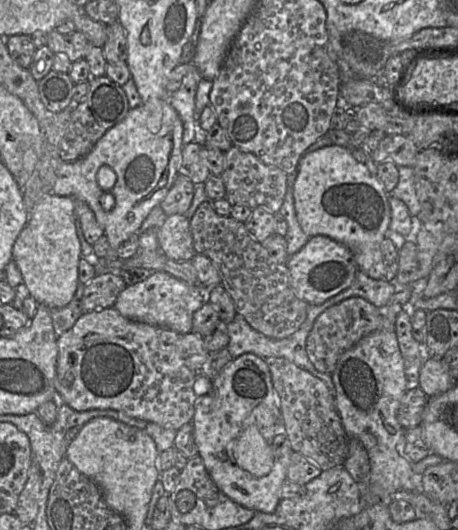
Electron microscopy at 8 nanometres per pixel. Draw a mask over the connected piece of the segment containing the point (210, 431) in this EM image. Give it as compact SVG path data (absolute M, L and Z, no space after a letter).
M244 353L232 359L212 380L210 390L196 400L192 425L198 456L202 458L207 472L218 488L243 507L256 512L274 512L281 500L280 488L287 479L293 450L286 435L278 396L264 359L252 353Z

